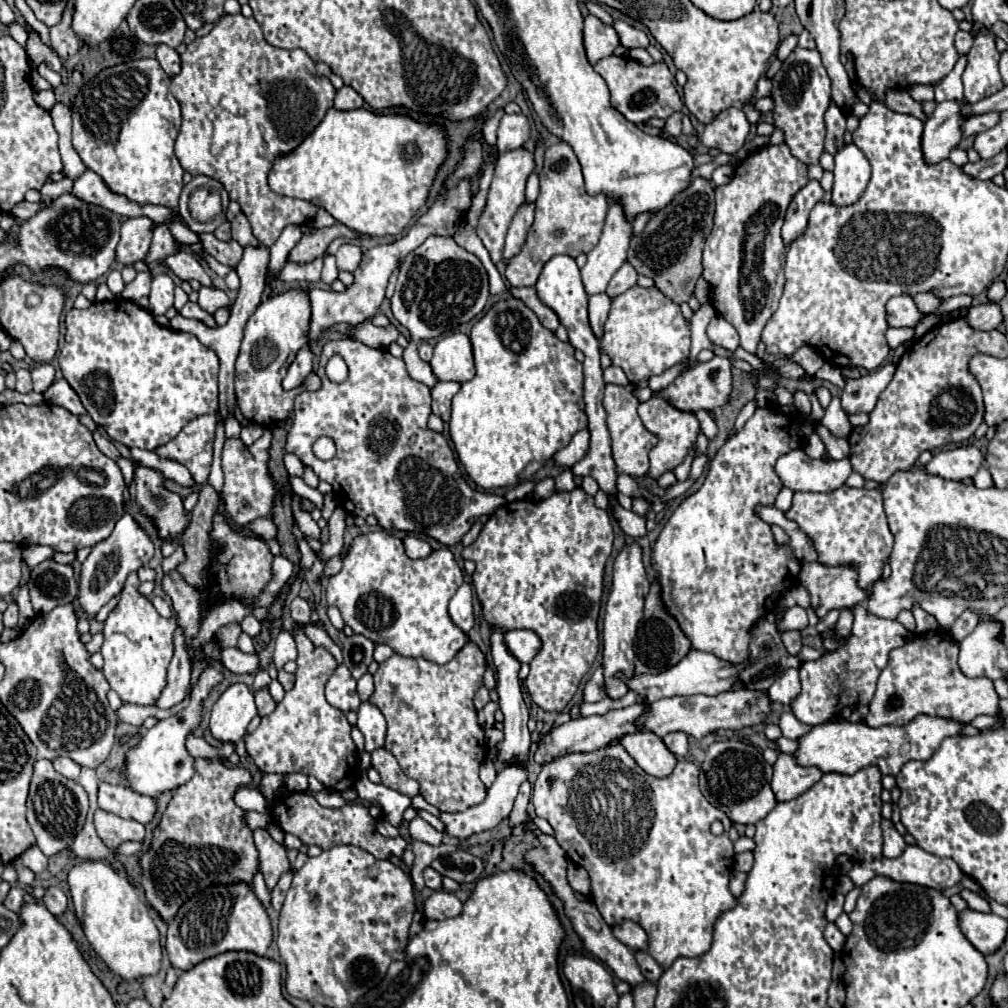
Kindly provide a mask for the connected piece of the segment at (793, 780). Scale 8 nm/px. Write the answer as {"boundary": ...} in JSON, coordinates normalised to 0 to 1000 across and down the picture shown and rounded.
{"boundary":[[[774,747],[768,757],[768,769],[764,781],[770,795],[784,795],[804,783],[817,767],[810,761],[794,761],[786,749]]]}

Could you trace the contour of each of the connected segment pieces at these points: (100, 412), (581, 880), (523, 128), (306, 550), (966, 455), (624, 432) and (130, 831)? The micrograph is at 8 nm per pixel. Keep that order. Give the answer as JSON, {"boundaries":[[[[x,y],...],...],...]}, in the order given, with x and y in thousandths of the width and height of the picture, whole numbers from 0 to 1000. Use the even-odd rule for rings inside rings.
{"boundaries":[[[[119,295],[65,311],[65,340],[58,358],[65,378],[79,392],[87,412],[111,438],[125,443],[153,447],[157,441],[173,436],[188,416],[216,408],[216,354],[212,348],[188,330],[157,322],[147,307]]],[[[569,856],[563,858],[563,876],[571,886],[575,886],[579,890],[585,888],[585,870],[577,860],[573,860]]],[[[518,112],[498,116],[494,126],[494,142],[492,142],[496,152],[516,148],[524,138],[526,138],[526,124]]],[[[302,535],[296,539],[296,543],[298,543],[298,549],[300,549],[300,563],[306,566],[310,563],[310,559],[313,557],[313,551],[310,549],[310,545],[306,543],[306,539]]],[[[954,441],[940,447],[933,447],[919,461],[919,467],[944,477],[956,477],[968,471],[974,461],[974,449],[968,441]]],[[[601,382],[599,388],[599,406],[603,412],[603,426],[607,432],[607,451],[613,463],[613,469],[621,471],[641,471],[643,469],[643,449],[651,441],[651,434],[637,422],[631,404],[633,396],[627,392],[631,382]]],[[[97,803],[93,809],[93,818],[97,830],[105,836],[105,840],[115,842],[123,834],[141,834],[143,832],[143,818],[131,813],[121,813],[113,807]]]]}

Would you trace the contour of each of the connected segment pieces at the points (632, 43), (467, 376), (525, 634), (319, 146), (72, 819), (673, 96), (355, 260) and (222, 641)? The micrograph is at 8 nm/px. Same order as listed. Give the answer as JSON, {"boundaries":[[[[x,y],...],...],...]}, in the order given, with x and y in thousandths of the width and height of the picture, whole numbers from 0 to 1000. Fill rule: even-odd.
{"boundaries":[[[[611,21],[609,23],[609,29],[611,33],[615,35],[615,43],[621,47],[621,49],[627,49],[627,47],[643,47],[645,41],[643,41],[643,35],[635,29],[629,29],[625,27],[623,23],[619,21]]],[[[450,330],[437,336],[431,342],[427,362],[437,378],[466,378],[472,370],[466,334],[462,330]]],[[[502,626],[500,628],[500,638],[504,642],[504,646],[516,656],[516,658],[526,658],[530,654],[530,650],[536,646],[538,638],[534,634],[534,630],[530,626]]],[[[361,106],[349,110],[327,108],[298,146],[294,146],[288,154],[274,158],[266,174],[266,182],[268,188],[278,193],[304,197],[321,205],[333,219],[359,233],[395,233],[423,201],[433,172],[442,156],[444,136],[440,126],[435,122],[417,122],[407,114],[379,114]]],[[[38,753],[34,759],[34,771],[28,789],[28,816],[36,828],[36,838],[42,842],[42,846],[52,850],[62,842],[69,840],[73,830],[83,818],[85,807],[87,807],[85,785],[75,775],[58,769],[58,765],[54,765],[52,761],[52,755]]],[[[605,55],[601,59],[595,59],[589,64],[589,68],[599,78],[603,78],[603,88],[607,94],[609,108],[613,108],[627,122],[639,122],[647,116],[663,118],[669,110],[675,110],[679,106],[679,102],[669,86],[669,74],[665,72],[661,63],[649,63],[645,66],[639,66],[633,61],[625,59],[623,55],[619,55],[619,57]]],[[[349,241],[337,243],[337,247],[333,251],[333,259],[335,259],[337,269],[353,269],[357,257],[359,257],[359,247]]],[[[234,618],[234,620],[222,620],[222,622],[218,622],[218,624],[212,628],[212,632],[216,634],[216,640],[218,640],[218,642],[232,642],[238,626],[240,626],[240,624],[238,624],[236,618]]]]}

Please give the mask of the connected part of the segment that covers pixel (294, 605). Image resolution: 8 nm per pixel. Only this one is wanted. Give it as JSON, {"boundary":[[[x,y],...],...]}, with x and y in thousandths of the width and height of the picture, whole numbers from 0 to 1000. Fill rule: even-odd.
{"boundary":[[[294,592],[290,598],[288,598],[288,610],[294,618],[304,618],[308,616],[308,602],[306,598],[300,594],[300,592]]]}

